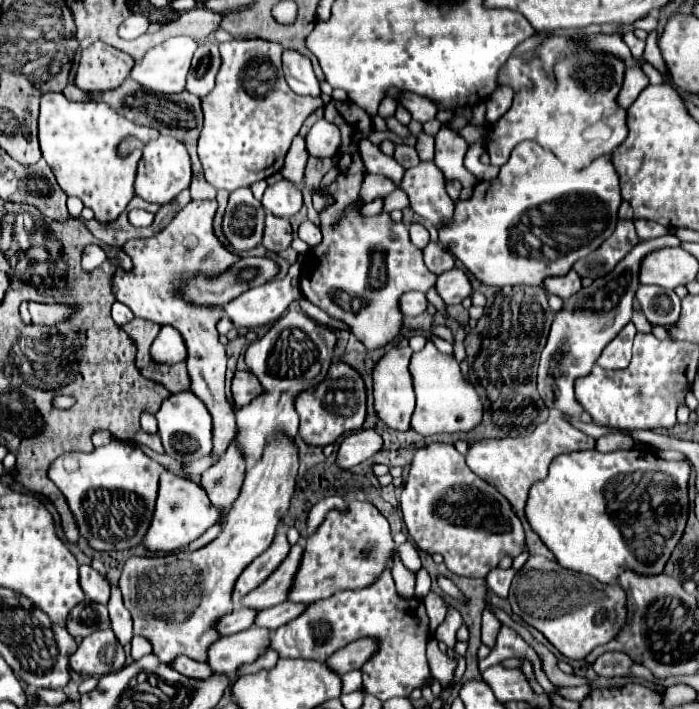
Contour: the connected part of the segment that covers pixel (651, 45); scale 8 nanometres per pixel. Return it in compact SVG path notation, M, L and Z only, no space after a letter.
M651 32L649 38L647 38L645 58L647 58L647 62L651 62L653 66L657 66L661 72L667 72L667 70L665 70L665 64L663 64L663 58L661 58L661 50L659 50L659 46L657 46L657 32Z

